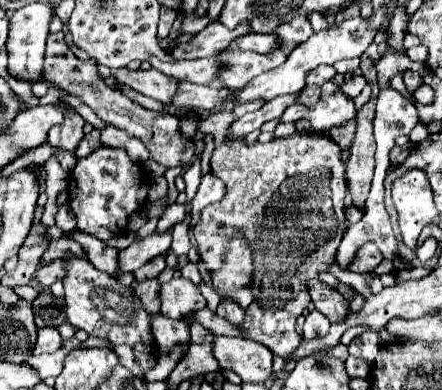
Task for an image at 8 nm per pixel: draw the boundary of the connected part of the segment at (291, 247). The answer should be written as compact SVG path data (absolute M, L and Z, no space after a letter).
M219 111L205 117L199 125L201 133L213 135L215 151L211 157L211 173L221 181L225 181L227 193L221 201L211 203L201 211L201 221L197 223L193 233L199 255L205 261L207 269L217 269L221 265L225 245L235 231L245 233L245 239L249 241L255 255L255 279L251 285L255 301L245 311L247 315L241 325L231 324L223 317L215 315L209 307L196 311L191 315L191 319L216 336L247 337L257 343L263 343L273 355L287 357L301 343L301 335L297 335L295 323L297 317L311 303L305 283L307 279L317 277L317 273L329 271L329 265L335 261L335 253L345 231L345 213L343 213L343 199L347 193L345 165L341 161L339 145L333 143L333 139L327 137L325 133L295 133L289 139L273 139L269 143L257 141L255 145L247 145L245 137L241 137L239 141L227 141L229 125L235 119L237 119L235 113Z

